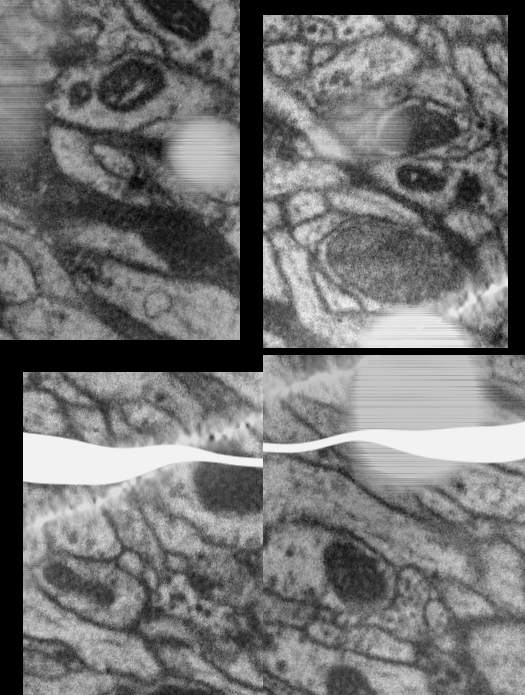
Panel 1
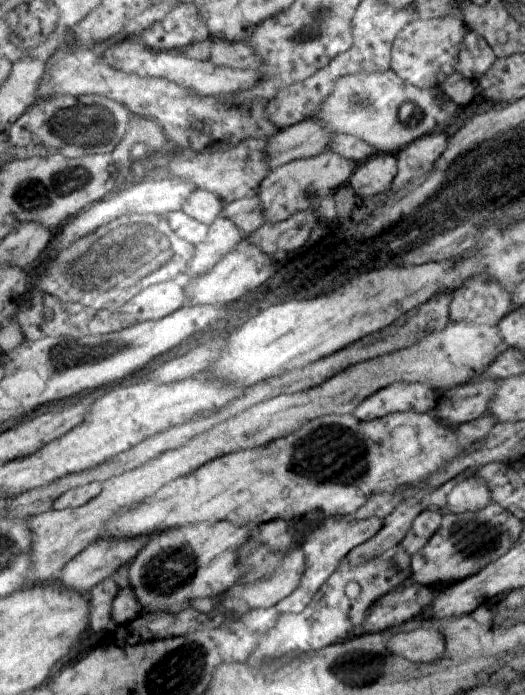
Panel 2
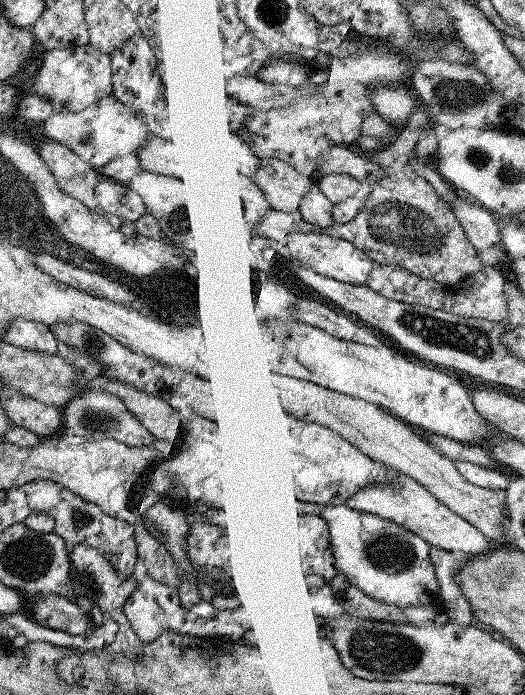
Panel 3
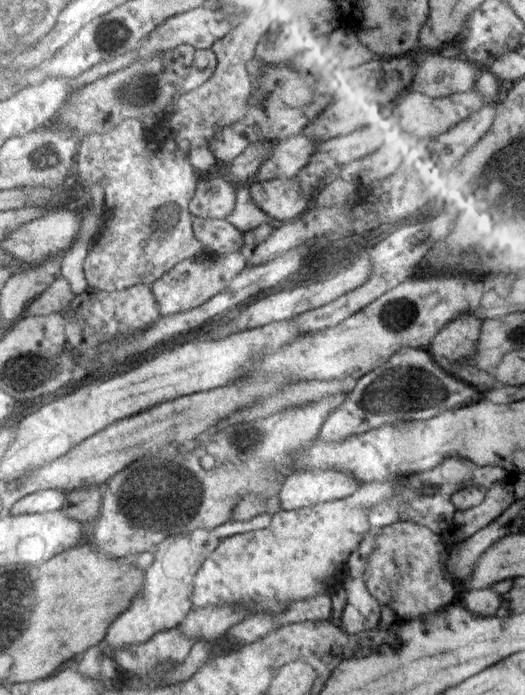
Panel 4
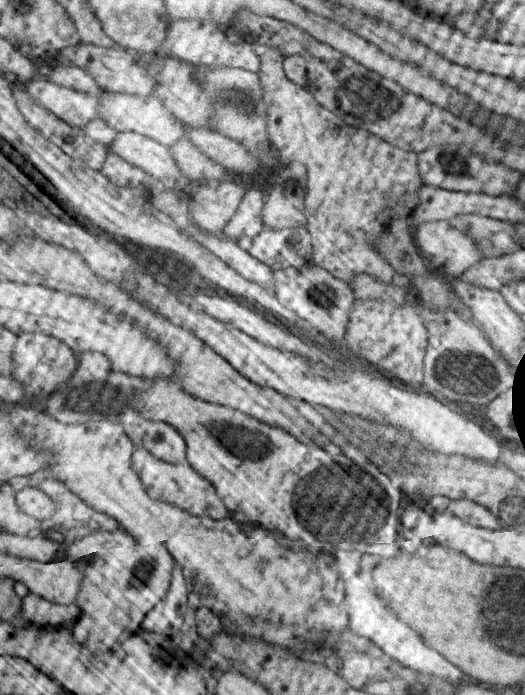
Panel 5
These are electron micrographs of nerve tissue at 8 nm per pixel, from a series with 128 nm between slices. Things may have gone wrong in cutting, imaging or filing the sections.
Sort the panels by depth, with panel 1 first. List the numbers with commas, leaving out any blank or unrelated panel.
1, 2, 3, 4, 5

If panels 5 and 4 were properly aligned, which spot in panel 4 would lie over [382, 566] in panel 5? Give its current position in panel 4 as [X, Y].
[148, 560]

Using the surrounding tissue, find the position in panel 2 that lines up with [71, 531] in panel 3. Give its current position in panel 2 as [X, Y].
[437, 510]

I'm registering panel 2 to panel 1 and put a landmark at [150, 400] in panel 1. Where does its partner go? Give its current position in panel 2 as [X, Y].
[387, 384]

